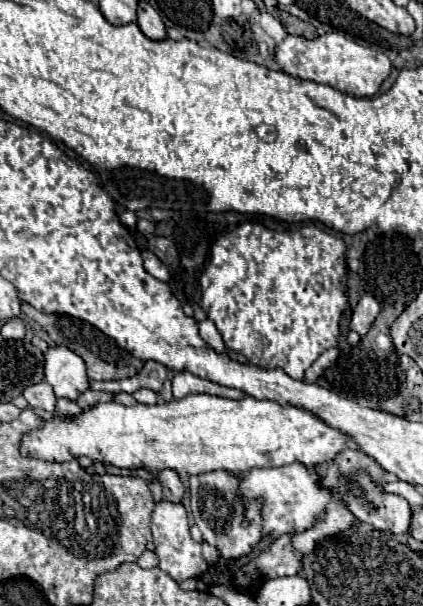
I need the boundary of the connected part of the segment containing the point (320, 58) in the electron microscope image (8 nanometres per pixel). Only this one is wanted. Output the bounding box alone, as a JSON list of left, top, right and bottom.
[275,31,391,97]

